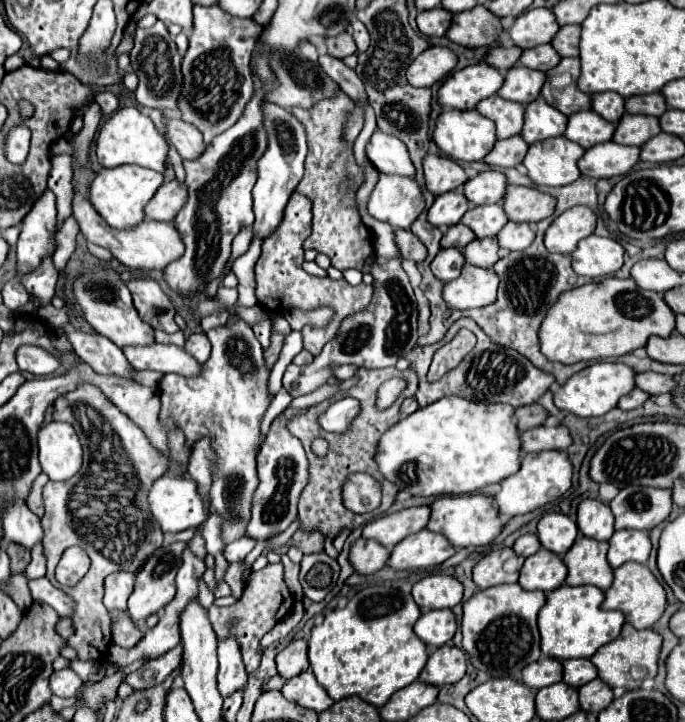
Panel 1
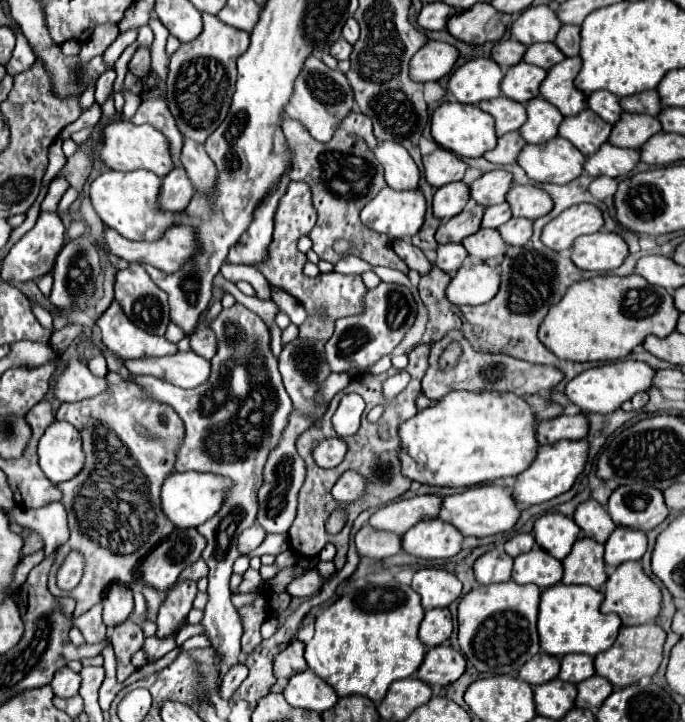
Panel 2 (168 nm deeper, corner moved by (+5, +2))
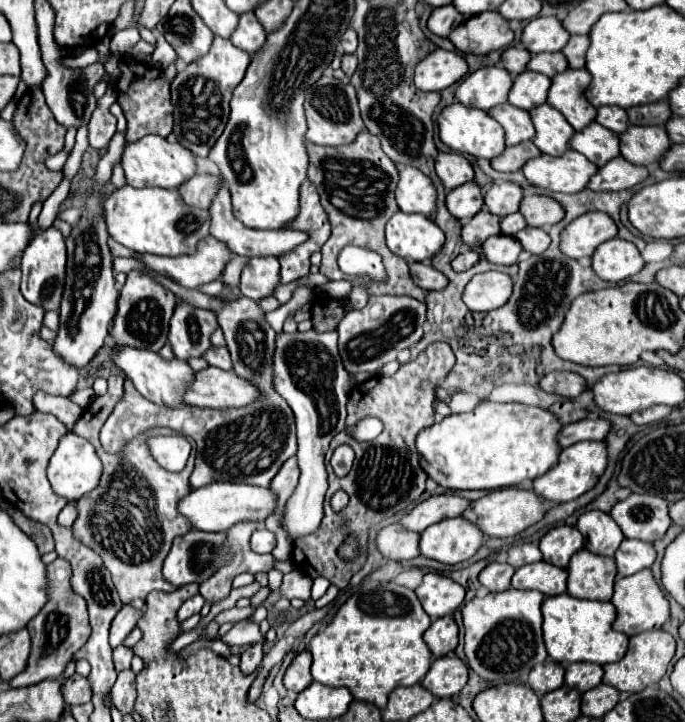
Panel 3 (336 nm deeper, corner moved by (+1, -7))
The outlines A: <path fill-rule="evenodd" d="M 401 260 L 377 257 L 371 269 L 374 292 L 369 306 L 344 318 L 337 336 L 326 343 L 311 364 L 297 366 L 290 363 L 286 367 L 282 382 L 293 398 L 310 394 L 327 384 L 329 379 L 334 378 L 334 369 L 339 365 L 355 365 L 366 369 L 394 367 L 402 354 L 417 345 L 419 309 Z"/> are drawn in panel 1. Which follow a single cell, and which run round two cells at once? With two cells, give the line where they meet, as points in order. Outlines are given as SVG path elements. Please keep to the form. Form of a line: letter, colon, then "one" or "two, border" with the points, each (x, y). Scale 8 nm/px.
A: one

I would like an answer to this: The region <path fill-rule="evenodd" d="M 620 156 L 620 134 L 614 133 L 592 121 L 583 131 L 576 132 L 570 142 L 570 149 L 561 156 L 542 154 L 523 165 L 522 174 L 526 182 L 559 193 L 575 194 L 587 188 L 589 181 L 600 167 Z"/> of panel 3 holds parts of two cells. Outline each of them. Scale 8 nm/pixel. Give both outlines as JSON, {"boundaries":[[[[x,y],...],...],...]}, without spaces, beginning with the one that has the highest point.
{"boundaries":[[[[595,120],[583,131],[573,135],[570,148],[582,153],[597,168],[604,167],[606,163],[620,156],[620,134],[610,131]]],[[[571,148],[561,156],[542,154],[534,157],[522,168],[526,182],[531,185],[566,194],[583,191],[597,171],[597,165]]]]}

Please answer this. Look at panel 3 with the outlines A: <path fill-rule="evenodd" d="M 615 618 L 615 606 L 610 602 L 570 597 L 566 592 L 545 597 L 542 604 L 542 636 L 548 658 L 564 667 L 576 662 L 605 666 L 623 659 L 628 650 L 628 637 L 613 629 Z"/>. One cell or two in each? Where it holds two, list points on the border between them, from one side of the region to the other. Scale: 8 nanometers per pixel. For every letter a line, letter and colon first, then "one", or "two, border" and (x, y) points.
A: one

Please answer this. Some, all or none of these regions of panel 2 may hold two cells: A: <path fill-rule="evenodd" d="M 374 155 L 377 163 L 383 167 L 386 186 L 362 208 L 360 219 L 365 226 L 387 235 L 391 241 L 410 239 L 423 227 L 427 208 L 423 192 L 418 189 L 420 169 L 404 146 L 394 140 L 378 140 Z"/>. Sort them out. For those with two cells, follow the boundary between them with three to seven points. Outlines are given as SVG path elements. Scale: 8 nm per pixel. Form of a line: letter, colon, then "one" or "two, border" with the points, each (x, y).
A: two, border (386, 185), (390, 185), (395, 189), (417, 189)

